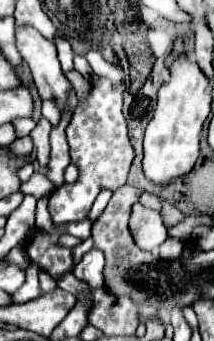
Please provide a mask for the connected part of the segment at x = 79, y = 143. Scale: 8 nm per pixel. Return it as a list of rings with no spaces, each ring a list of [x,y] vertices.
[[[99,77],[99,83],[89,89],[87,97],[79,101],[75,107],[73,119],[67,127],[67,143],[69,143],[71,163],[79,167],[79,177],[75,183],[63,183],[53,189],[49,197],[49,213],[55,225],[69,221],[83,221],[99,195],[99,191],[109,189],[115,192],[125,185],[129,169],[135,159],[135,149],[129,139],[127,121],[123,117],[123,91],[125,83],[113,87],[111,79]]]

